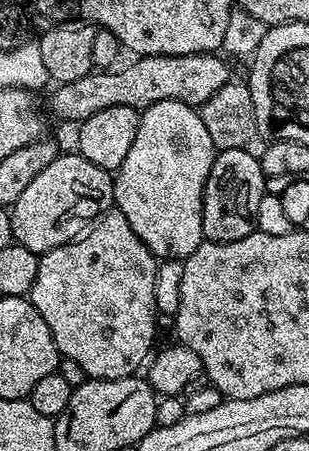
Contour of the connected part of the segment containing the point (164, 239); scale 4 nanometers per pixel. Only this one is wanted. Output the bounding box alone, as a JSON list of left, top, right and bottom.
[113,101,215,263]

